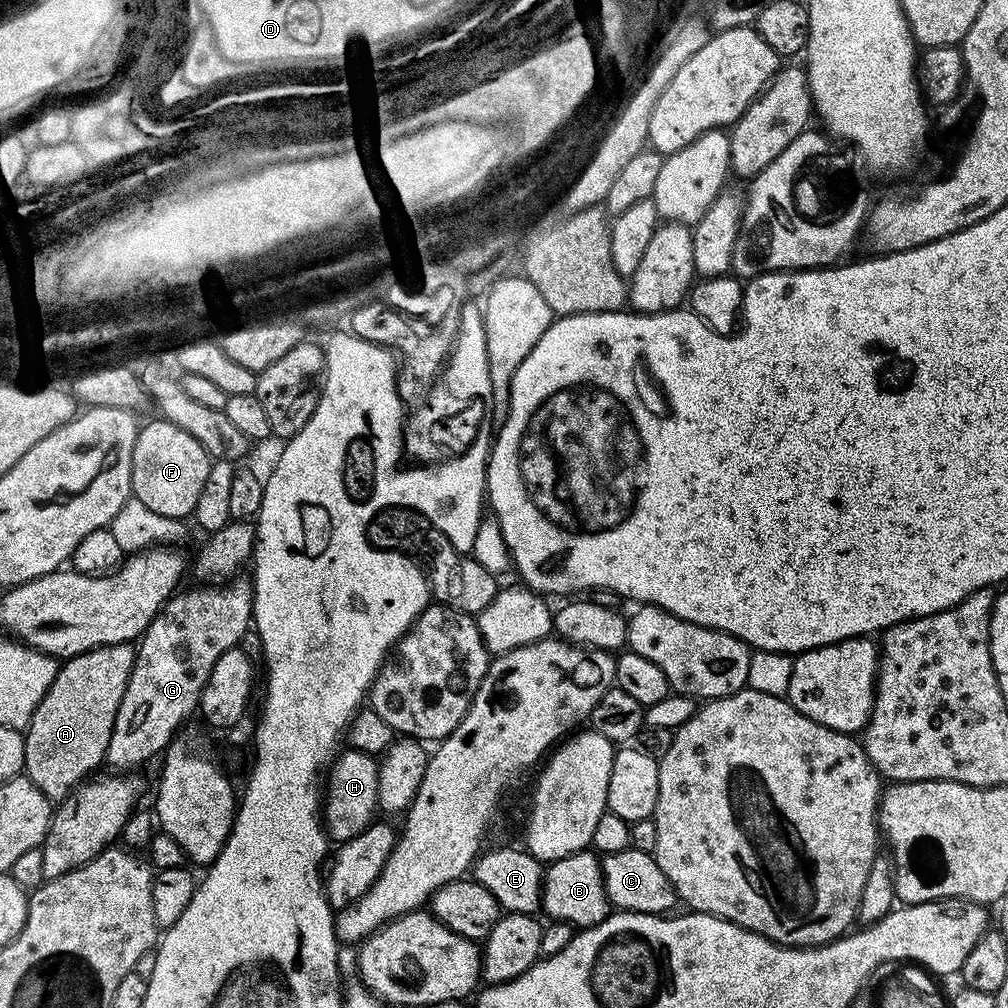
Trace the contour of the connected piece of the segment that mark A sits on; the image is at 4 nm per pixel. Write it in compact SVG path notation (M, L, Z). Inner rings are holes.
M110 644L77 656L69 656L57 667L50 690L46 690L42 702L38 702L24 732L24 772L34 782L34 786L46 794L48 800L59 802L71 796L97 771L95 768L99 764L101 766L105 763L118 706L126 692L127 683L130 682L135 661L136 648L132 644Z

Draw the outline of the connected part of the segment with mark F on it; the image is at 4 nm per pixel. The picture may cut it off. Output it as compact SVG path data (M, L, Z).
M156 418L153 424L139 429L134 442L134 458L132 459L132 496L140 499L157 514L166 518L184 520L191 517L196 510L198 494L202 494L202 486L206 486L206 474L210 474L212 460L186 434L186 430L178 430L169 420Z

